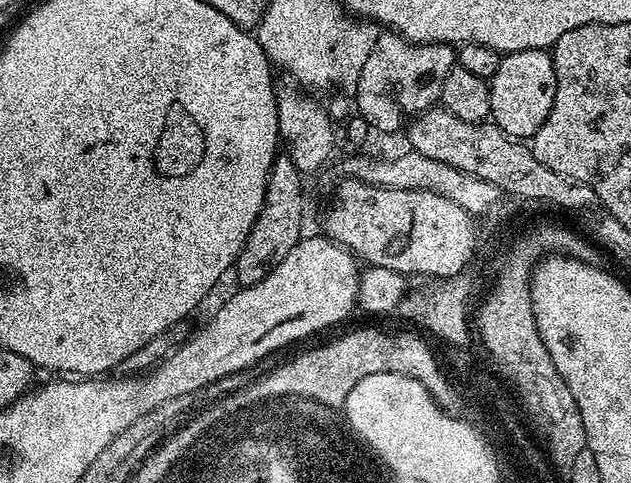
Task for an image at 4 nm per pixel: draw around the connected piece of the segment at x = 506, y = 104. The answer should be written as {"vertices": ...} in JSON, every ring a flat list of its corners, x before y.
{"vertices":[[527,49,526,51,511,51,502,54,499,61,499,70,495,77,489,80,489,92,491,93,491,119,503,133,507,133,513,139,522,141,532,140,533,134,547,121,547,113,551,113,551,105,555,101,555,65,553,56,548,50]]}

